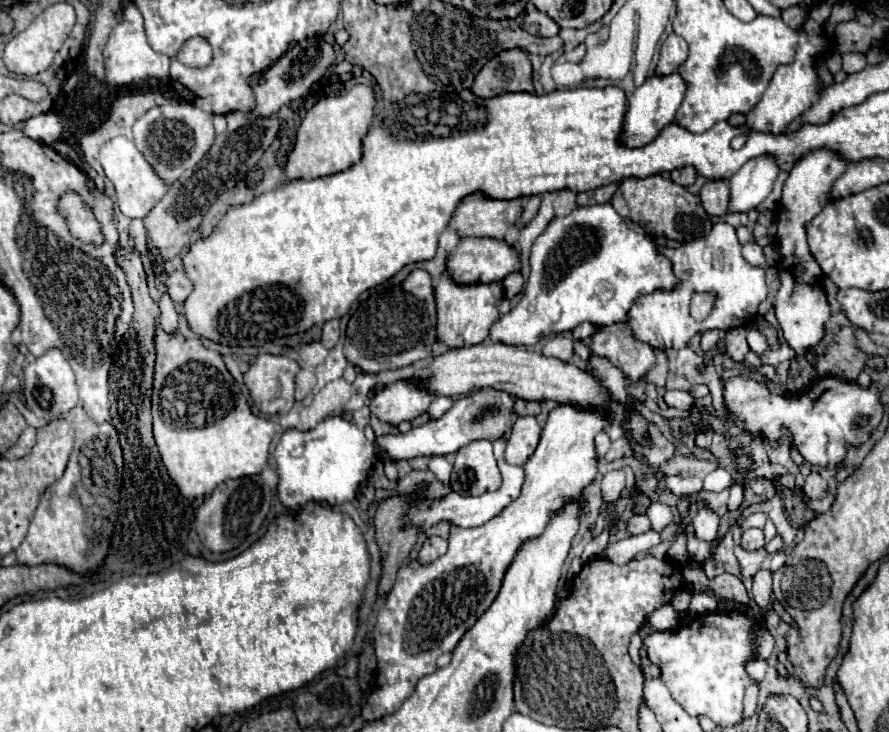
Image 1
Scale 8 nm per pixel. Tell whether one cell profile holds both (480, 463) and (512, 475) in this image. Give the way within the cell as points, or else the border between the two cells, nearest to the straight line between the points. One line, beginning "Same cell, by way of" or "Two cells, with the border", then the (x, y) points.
Two cells, with the border (453, 491), (463, 496), (475, 497), (500, 488), (502, 476), (494, 456), (493, 443)

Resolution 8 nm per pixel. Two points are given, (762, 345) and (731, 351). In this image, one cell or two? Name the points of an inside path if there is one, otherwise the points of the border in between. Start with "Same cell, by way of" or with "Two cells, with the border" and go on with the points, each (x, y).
Two cells, with the border (748, 327), (746, 339), (747, 344), (750, 347), (750, 351)

